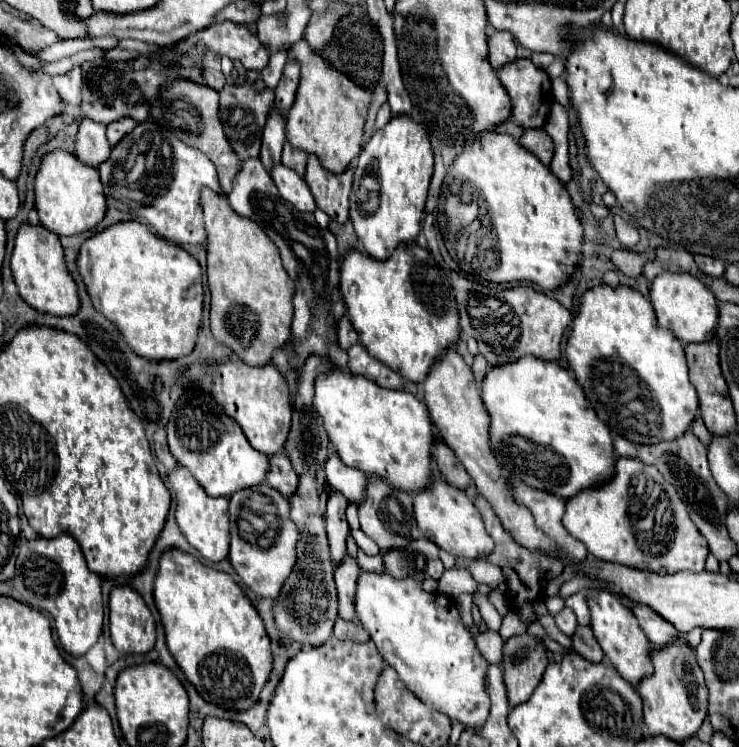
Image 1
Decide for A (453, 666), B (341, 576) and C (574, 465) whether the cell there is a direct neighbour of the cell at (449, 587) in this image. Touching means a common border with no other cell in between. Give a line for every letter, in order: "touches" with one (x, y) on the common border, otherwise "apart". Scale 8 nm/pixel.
A: touches (444, 595)
B: apart
C: apart

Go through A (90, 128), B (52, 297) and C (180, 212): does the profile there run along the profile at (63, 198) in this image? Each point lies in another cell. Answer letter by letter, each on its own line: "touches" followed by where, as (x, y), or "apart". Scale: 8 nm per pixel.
A: touches (83, 161)
B: touches (48, 228)
C: touches (104, 195)

